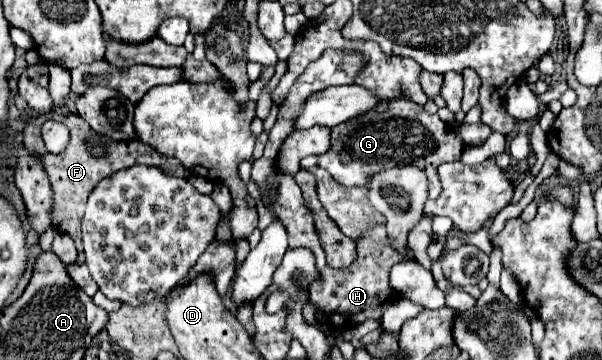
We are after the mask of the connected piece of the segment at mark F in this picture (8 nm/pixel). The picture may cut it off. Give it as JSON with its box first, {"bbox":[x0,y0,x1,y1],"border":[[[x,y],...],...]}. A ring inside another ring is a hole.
{"bbox":[24,110,190,252],"border":[[[50,110],[50,112],[46,112],[44,116],[38,116],[38,114],[28,114],[26,118],[28,118],[28,120],[26,120],[26,128],[24,128],[24,148],[28,148],[30,152],[38,154],[38,158],[42,160],[42,166],[44,166],[44,170],[46,170],[46,174],[48,174],[48,180],[50,180],[52,192],[54,192],[52,212],[50,212],[50,218],[52,218],[52,228],[56,228],[58,232],[68,234],[68,236],[76,242],[78,252],[82,252],[80,222],[82,222],[82,216],[84,216],[86,200],[88,200],[90,192],[94,190],[94,186],[96,186],[102,178],[106,178],[106,176],[110,176],[110,174],[114,174],[114,172],[122,170],[122,168],[130,168],[130,166],[134,166],[134,164],[146,164],[146,166],[164,168],[164,170],[168,170],[172,176],[180,176],[180,178],[188,178],[188,176],[190,176],[190,172],[188,172],[188,170],[186,170],[180,162],[176,162],[176,160],[172,160],[172,158],[166,158],[166,156],[160,156],[156,150],[148,148],[148,146],[146,146],[144,142],[140,142],[140,140],[128,140],[128,144],[116,144],[116,142],[112,142],[112,140],[104,140],[104,154],[102,154],[102,156],[94,156],[94,154],[92,154],[92,150],[90,150],[90,144],[92,144],[92,142],[100,142],[100,134],[92,132],[92,128],[88,126],[88,122],[86,122],[86,120],[82,120],[80,116],[76,116],[76,114],[68,112],[68,110],[66,110],[66,112],[62,112],[62,110]],[[46,120],[64,122],[64,124],[68,126],[68,130],[70,130],[70,144],[68,144],[68,148],[66,148],[62,154],[50,154],[50,152],[46,152],[46,146],[44,146],[42,136],[40,136],[40,128],[42,128],[42,124],[44,124]]]}

